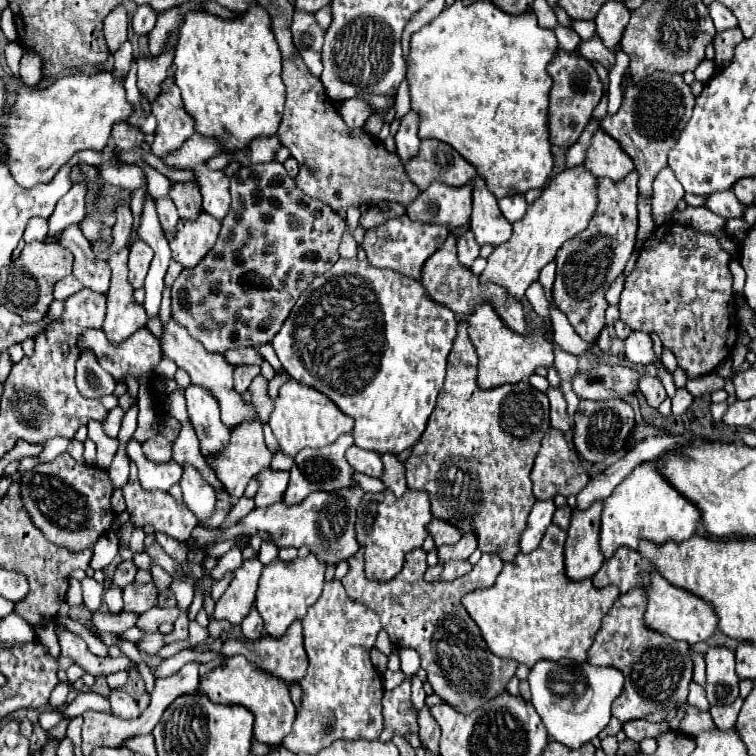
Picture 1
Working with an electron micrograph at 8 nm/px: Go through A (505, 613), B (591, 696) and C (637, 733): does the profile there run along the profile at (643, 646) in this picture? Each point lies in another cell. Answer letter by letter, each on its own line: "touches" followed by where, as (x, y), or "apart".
A: touches (599, 627)
B: touches (619, 671)
C: touches (644, 719)

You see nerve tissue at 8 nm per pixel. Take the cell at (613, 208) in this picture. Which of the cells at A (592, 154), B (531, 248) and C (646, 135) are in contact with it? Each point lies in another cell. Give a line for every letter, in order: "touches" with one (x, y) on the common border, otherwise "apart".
A: touches (614, 179)
B: touches (587, 224)
C: touches (637, 181)

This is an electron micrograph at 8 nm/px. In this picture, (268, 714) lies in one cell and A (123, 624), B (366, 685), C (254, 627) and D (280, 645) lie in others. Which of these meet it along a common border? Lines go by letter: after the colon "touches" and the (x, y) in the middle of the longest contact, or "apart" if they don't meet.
A: apart
B: touches (290, 729)
C: apart
D: touches (256, 666)

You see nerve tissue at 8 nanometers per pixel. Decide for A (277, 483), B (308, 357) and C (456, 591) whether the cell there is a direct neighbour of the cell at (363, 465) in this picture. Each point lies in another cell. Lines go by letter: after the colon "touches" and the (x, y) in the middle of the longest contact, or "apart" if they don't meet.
A: apart
B: touches (367, 450)
C: apart

